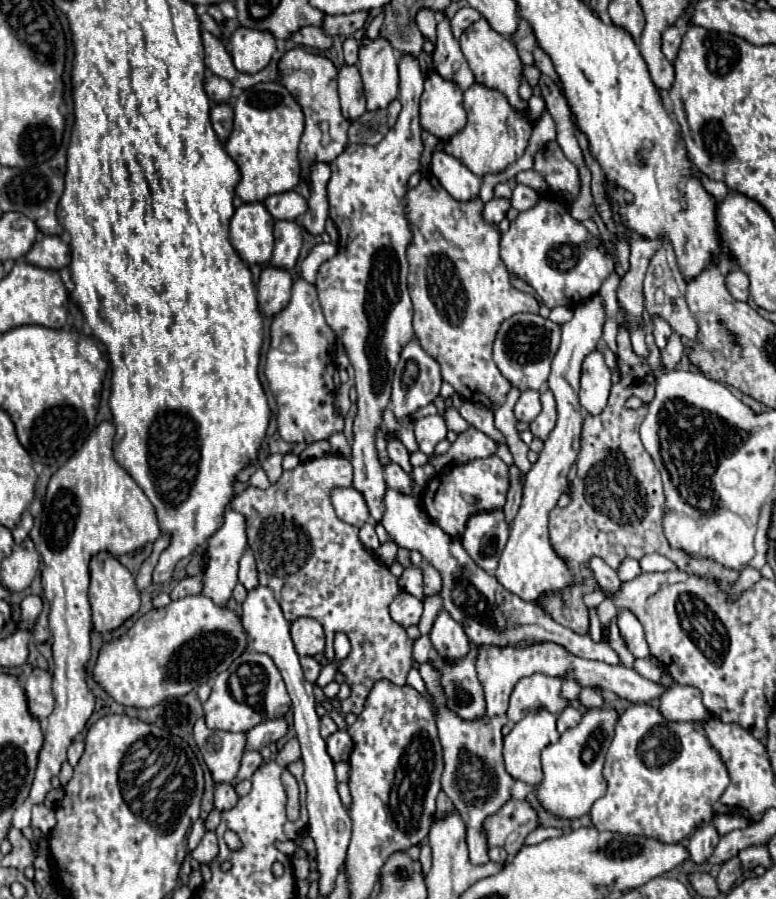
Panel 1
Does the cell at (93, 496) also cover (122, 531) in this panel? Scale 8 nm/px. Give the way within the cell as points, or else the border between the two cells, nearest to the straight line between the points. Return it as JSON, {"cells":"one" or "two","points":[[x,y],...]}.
{"cells":"one","points":[[113,517]]}

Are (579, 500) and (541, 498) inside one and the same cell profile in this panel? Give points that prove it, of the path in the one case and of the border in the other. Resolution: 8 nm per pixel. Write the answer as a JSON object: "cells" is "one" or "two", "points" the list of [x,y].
{"cells":"two","points":[[556,554],[555,549],[552,549],[552,546],[550,545],[548,523],[549,514],[552,512],[552,509],[557,508]]}

